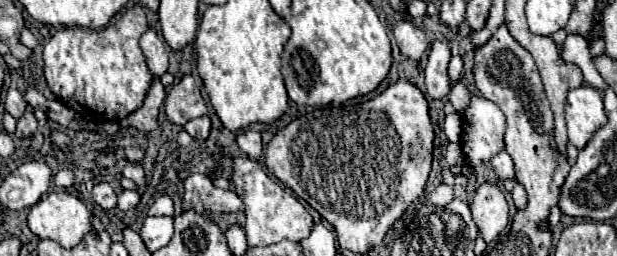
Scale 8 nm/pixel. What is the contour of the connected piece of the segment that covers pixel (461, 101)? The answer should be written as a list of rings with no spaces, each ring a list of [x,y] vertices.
[[[459,81],[459,83],[451,89],[449,99],[451,99],[453,107],[457,109],[457,113],[459,113],[459,115],[463,115],[463,111],[465,111],[465,109],[467,109],[467,105],[469,105],[469,89],[465,87],[465,83],[463,83],[463,81]]]

